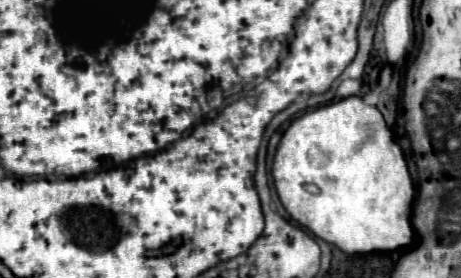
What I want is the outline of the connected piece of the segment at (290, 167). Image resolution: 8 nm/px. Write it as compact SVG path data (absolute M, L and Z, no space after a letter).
M346 97L316 107L294 119L280 139L274 165L274 187L288 215L316 237L336 245L348 255L394 251L412 243L410 211L414 201L414 185L400 145L394 141L382 113L364 105L360 97Z

